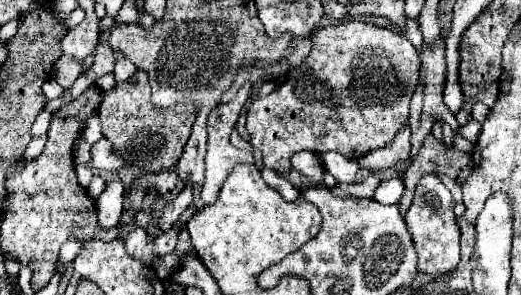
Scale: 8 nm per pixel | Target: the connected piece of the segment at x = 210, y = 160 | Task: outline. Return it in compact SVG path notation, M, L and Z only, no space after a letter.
M246 81L246 83L242 85L242 89L238 91L238 95L236 95L230 103L214 107L214 109L210 111L210 115L208 115L206 181L204 181L204 185L202 185L202 193L200 193L200 197L202 197L204 203L214 203L214 201L218 199L218 193L220 193L220 189L222 189L222 183L226 181L226 177L228 177L228 173L232 171L234 165L238 165L238 163L252 163L252 161L254 161L252 153L248 153L248 151L240 151L240 149L236 149L236 147L230 145L230 133L232 133L232 129L236 127L238 117L240 117L240 111L242 111L242 107L244 107L244 103L246 103L246 99L248 99L250 95L252 95L252 83Z

